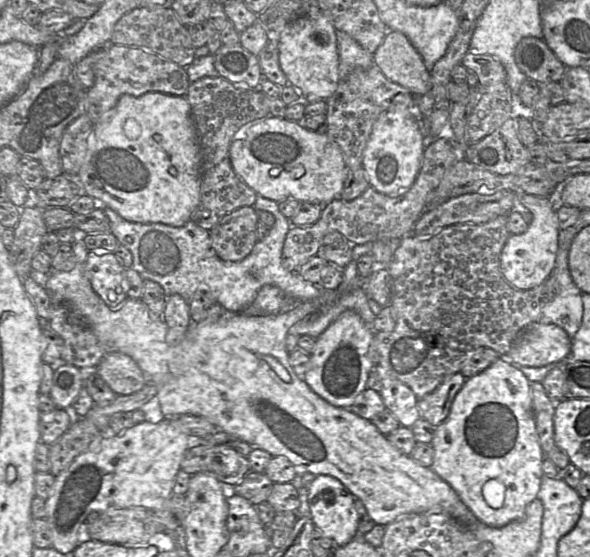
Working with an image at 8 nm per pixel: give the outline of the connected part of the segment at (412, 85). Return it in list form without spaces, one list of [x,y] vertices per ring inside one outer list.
[[[388,31],[374,53],[374,64],[390,81],[420,95],[431,89],[430,72],[410,40],[399,31]]]

